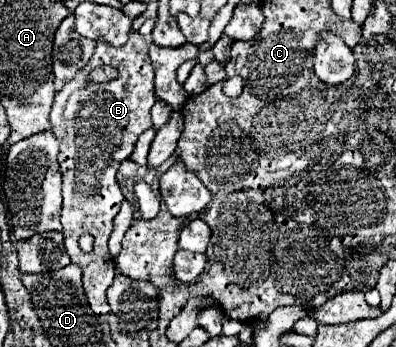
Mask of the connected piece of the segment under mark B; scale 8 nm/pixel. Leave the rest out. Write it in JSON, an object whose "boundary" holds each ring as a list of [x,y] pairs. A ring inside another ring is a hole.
{"boundary":[[[135,29],[129,31],[129,41],[121,47],[113,47],[113,45],[105,45],[105,41],[97,41],[97,47],[95,47],[95,53],[93,53],[89,65],[85,65],[77,73],[77,77],[73,81],[69,81],[55,95],[53,109],[49,115],[51,117],[51,131],[55,133],[55,137],[61,143],[61,151],[59,151],[59,165],[61,165],[61,175],[63,175],[61,225],[63,225],[65,249],[67,249],[67,255],[71,257],[71,263],[75,263],[83,269],[83,289],[85,289],[87,301],[89,301],[95,315],[109,313],[109,303],[107,303],[105,291],[109,289],[109,285],[113,283],[113,277],[115,277],[115,263],[107,251],[107,241],[109,241],[109,235],[113,229],[113,219],[119,213],[119,207],[123,203],[123,193],[121,193],[121,187],[117,183],[115,173],[117,173],[119,163],[123,159],[129,159],[129,155],[133,153],[137,137],[147,127],[153,127],[151,107],[155,105],[157,97],[155,97],[155,89],[153,89],[153,67],[151,67],[149,55],[147,55],[149,45],[151,45],[151,37],[141,35]],[[103,65],[111,65],[117,71],[117,77],[111,81],[103,81],[103,83],[89,81],[91,71],[97,67],[103,67]],[[83,233],[89,233],[93,237],[93,251],[91,253],[83,253],[79,247],[79,237]]]}

